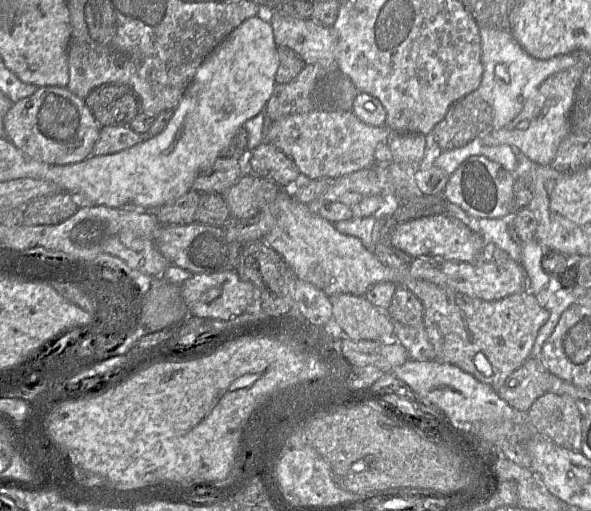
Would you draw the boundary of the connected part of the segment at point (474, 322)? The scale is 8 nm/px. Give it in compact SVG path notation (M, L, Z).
M413 277L403 280L398 286L406 287L422 302L423 326L429 342L433 345L435 360L458 366L478 381L490 385L496 392L507 377L531 356L538 332L549 318L549 311L542 307L536 296L527 290L499 300L485 301Z

